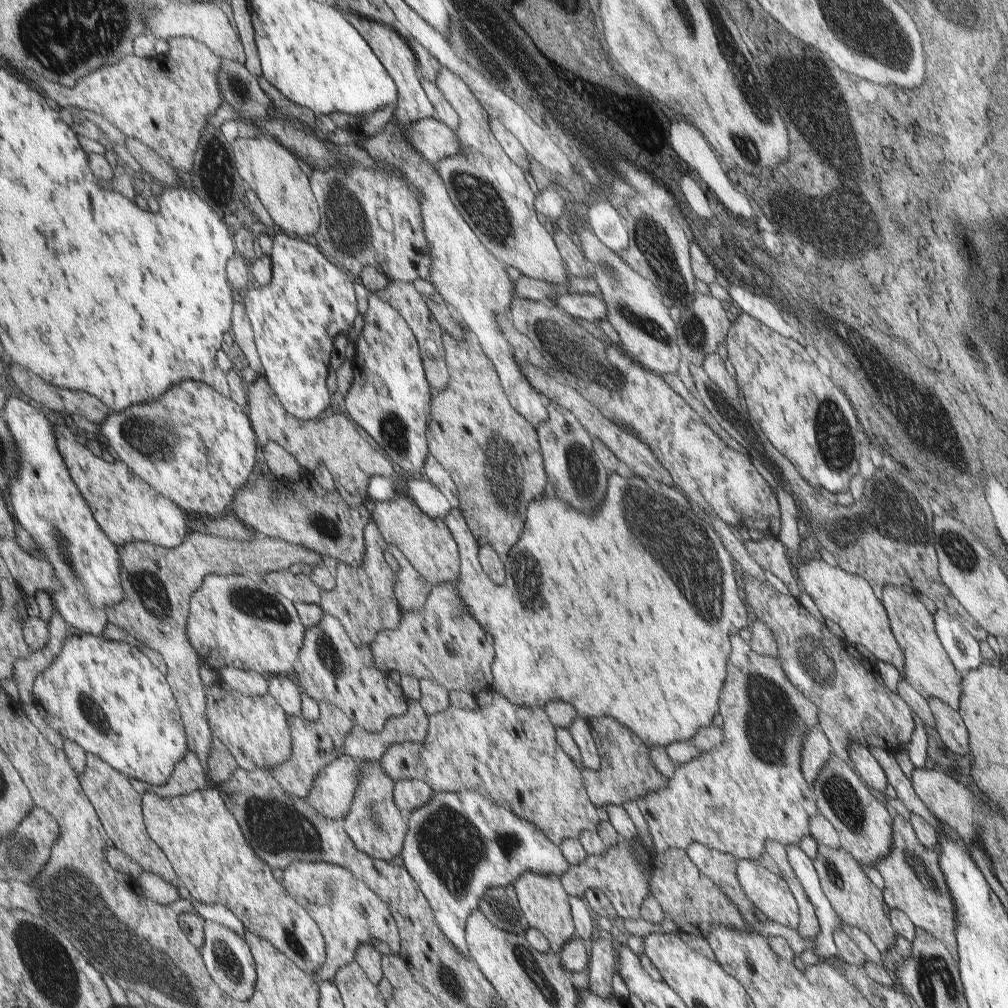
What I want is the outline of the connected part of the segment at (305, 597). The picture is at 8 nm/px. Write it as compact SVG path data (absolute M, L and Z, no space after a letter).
M296 569L275 571L269 573L264 579L277 592L282 592L296 604L320 605L320 602L322 602L322 588L318 587L311 576L306 576Z

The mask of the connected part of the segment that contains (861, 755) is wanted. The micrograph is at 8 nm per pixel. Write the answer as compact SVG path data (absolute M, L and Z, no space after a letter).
M851 744L849 752L854 761L854 768L856 768L856 772L860 773L863 784L884 796L887 777L878 765L876 758L871 754L870 748Z

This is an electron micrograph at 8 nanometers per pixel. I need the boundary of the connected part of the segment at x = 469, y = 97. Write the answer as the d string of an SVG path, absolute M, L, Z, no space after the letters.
M442 67L435 86L456 110L460 123L456 131L460 153L444 158L435 167L447 186L456 209L468 216L468 224L480 232L480 240L496 252L496 259L516 268L522 275L566 289L566 266L554 246L552 236L540 224L534 210L534 192L524 172L506 156L491 132L488 114L482 109L470 88L454 72Z

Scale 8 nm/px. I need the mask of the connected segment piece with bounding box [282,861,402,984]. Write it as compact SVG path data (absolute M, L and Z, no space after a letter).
M297 861L284 870L282 877L284 888L298 904L302 904L310 912L324 934L328 960L313 975L318 983L321 984L324 980L334 981L340 968L355 961L361 942L371 944L371 936L385 942L392 952L399 952L402 938L391 910L362 880L355 878L350 870L326 861Z

